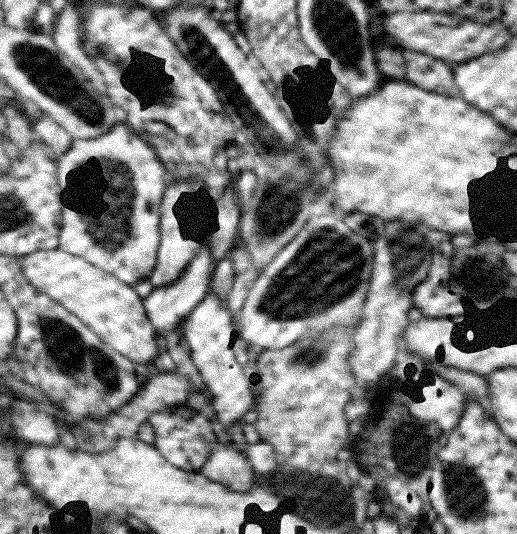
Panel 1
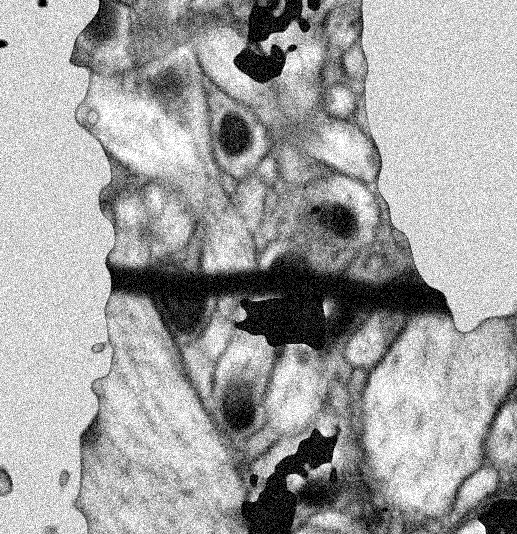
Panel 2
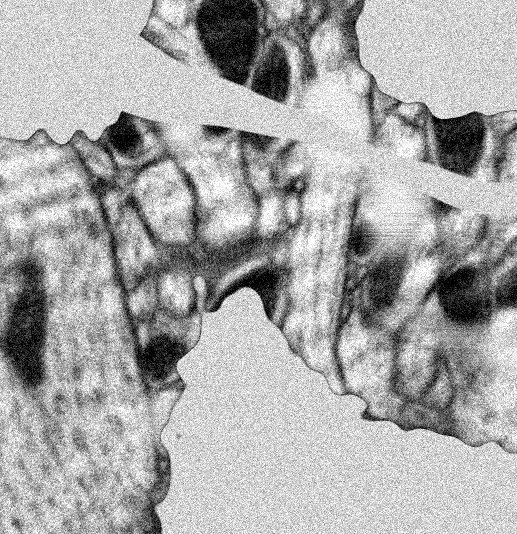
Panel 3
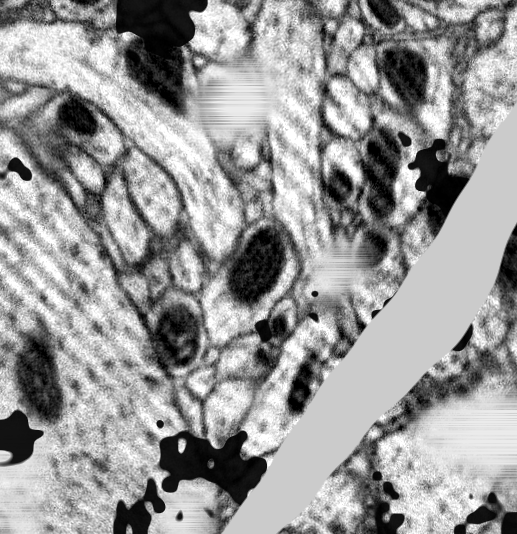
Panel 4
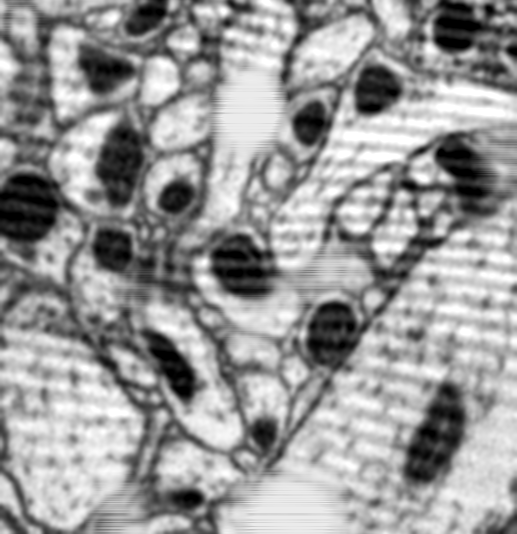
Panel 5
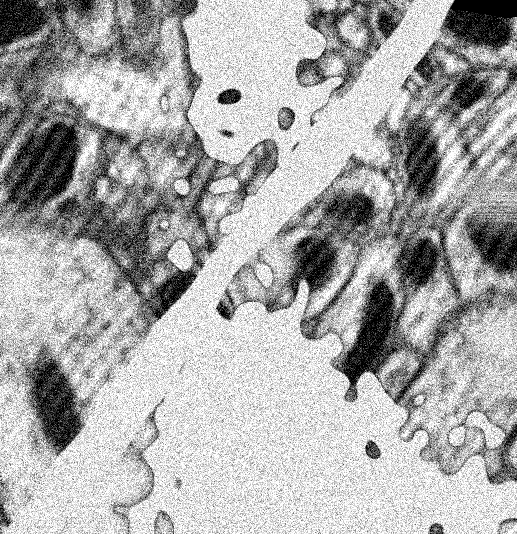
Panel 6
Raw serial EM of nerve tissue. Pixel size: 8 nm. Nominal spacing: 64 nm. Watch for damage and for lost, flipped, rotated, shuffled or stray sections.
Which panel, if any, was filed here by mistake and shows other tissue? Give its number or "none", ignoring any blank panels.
1

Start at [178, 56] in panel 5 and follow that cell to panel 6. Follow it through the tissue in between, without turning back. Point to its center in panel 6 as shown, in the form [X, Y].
[352, 29]

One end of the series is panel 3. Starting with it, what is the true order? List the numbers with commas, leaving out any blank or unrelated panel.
3, 4, 5, 2, 6

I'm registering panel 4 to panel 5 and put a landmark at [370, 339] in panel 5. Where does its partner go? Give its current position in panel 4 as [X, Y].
[134, 333]

